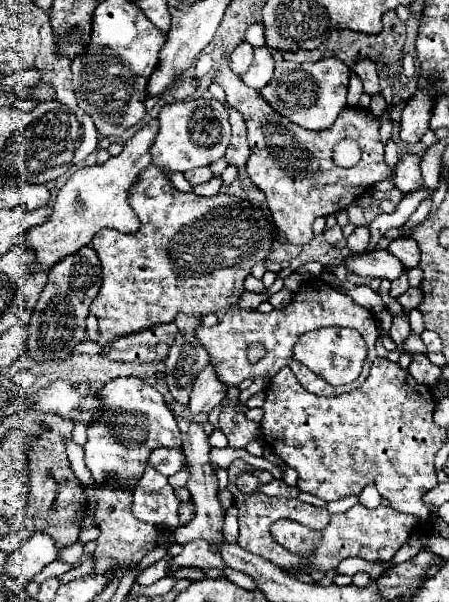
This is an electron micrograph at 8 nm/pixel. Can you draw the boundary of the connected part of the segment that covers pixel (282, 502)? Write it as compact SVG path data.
M235 459L235 461L229 465L229 485L227 485L227 487L229 487L229 493L233 495L233 503L235 503L237 511L239 511L239 515L237 515L237 521L239 521L239 539L237 539L237 543L239 543L245 551L255 553L255 555L261 555L263 559L267 559L267 561L271 561L271 563L275 563L275 565L279 565L279 567L295 567L295 565L303 563L303 561L305 561L303 557L293 555L293 553L281 549L281 547L271 539L271 535L269 535L271 523L275 523L275 521L279 521L279 519L291 519L291 521L297 521L297 523L301 523L301 525L305 525L305 527L309 527L309 529L313 529L313 531L323 531L325 525L329 525L331 513L329 513L327 509L323 509L323 507L313 507L313 505L303 503L303 501L299 501L299 499L269 497L269 495L265 495L265 493L251 493L251 495L245 495L245 493L241 493L241 491L235 487L235 481L237 481L239 473L243 473L243 471L253 473L261 483L273 481L273 475L271 475L269 471L265 471L265 469L255 469L255 467L247 465L247 463L241 461L241 459Z

